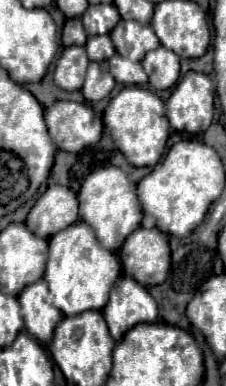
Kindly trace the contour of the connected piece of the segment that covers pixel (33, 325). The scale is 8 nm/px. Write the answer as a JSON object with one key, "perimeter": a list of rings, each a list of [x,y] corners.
{"perimeter":[[[46,280],[26,286],[18,294],[18,300],[28,334],[40,342],[50,342],[56,324],[62,320],[62,312],[52,304],[52,294]]]}

